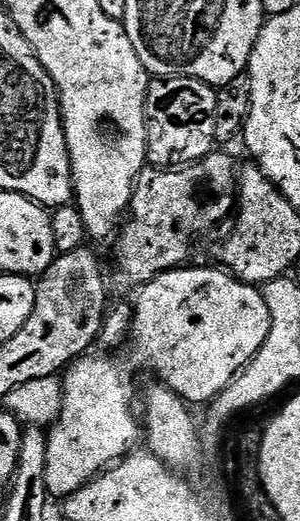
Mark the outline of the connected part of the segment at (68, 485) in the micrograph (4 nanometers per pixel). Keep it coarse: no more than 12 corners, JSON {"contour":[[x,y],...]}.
{"contour":[[222,266],[142,284],[128,355],[66,368],[47,494],[66,500],[141,443],[135,367],[219,398],[271,332]]}

